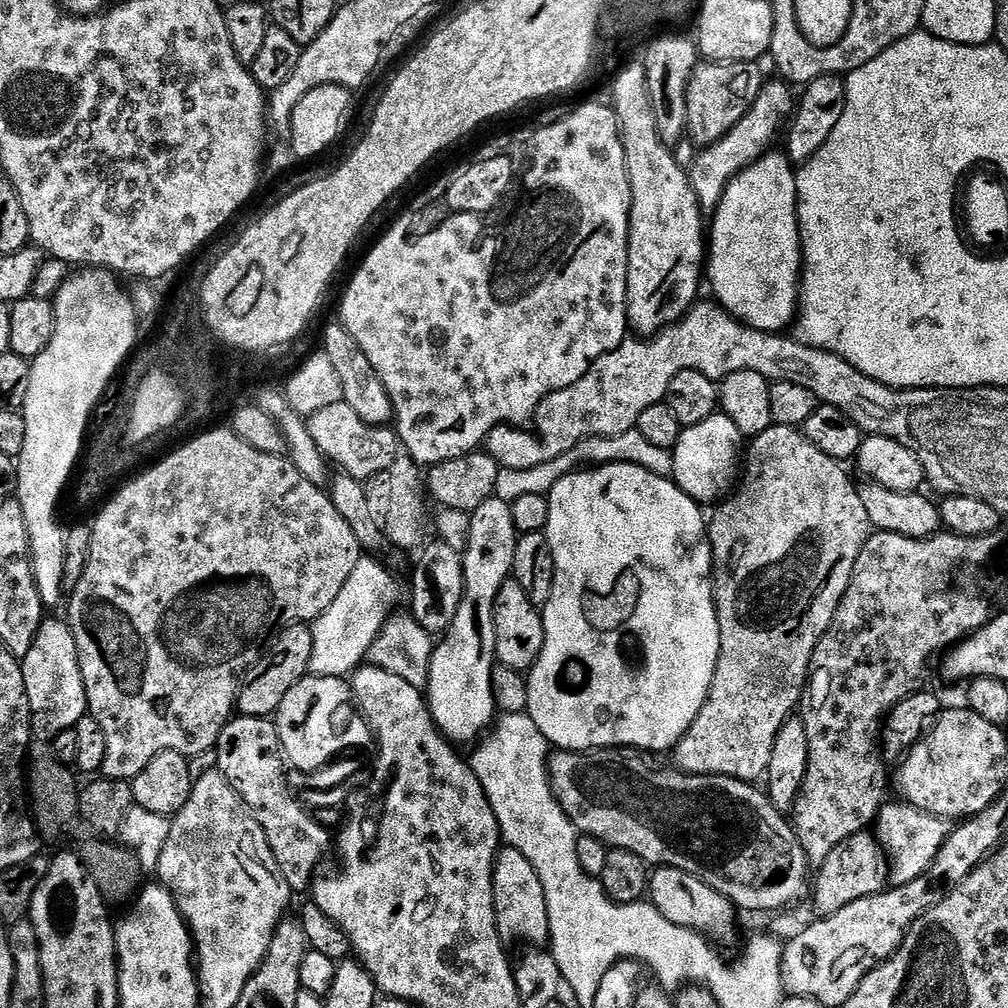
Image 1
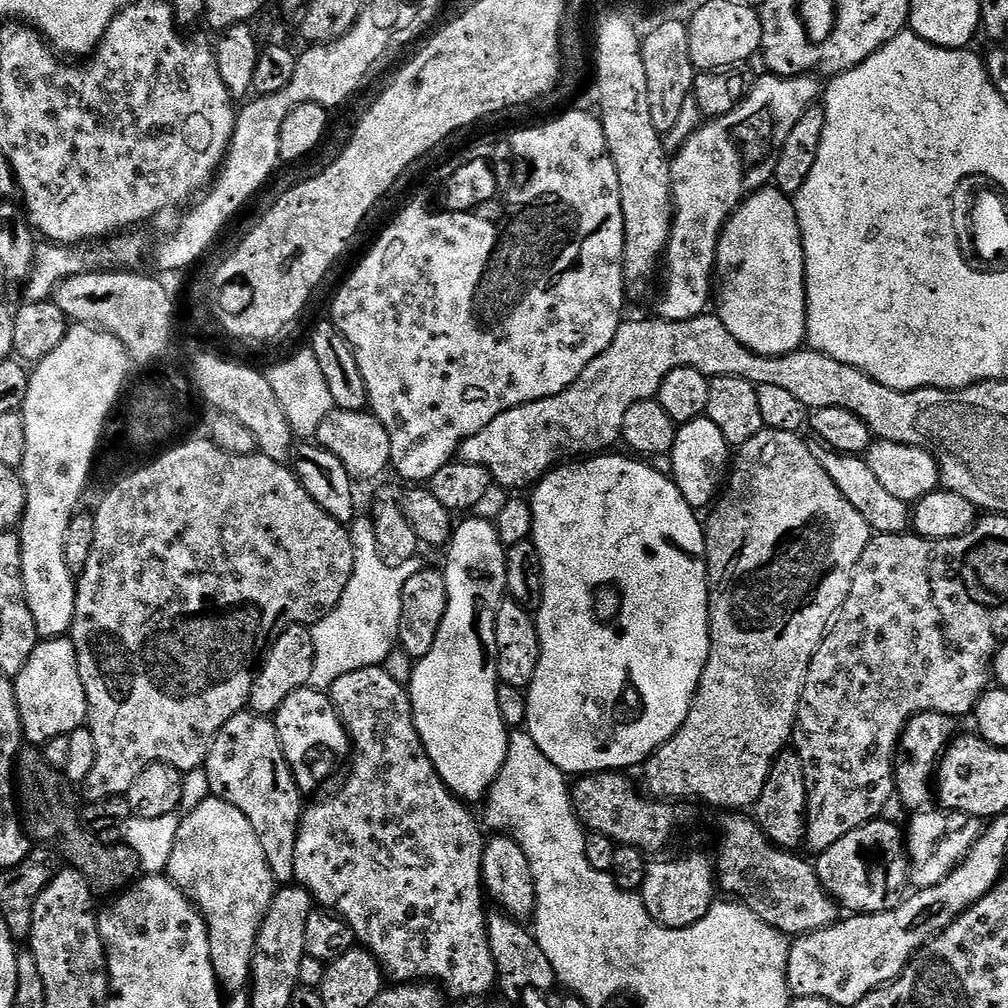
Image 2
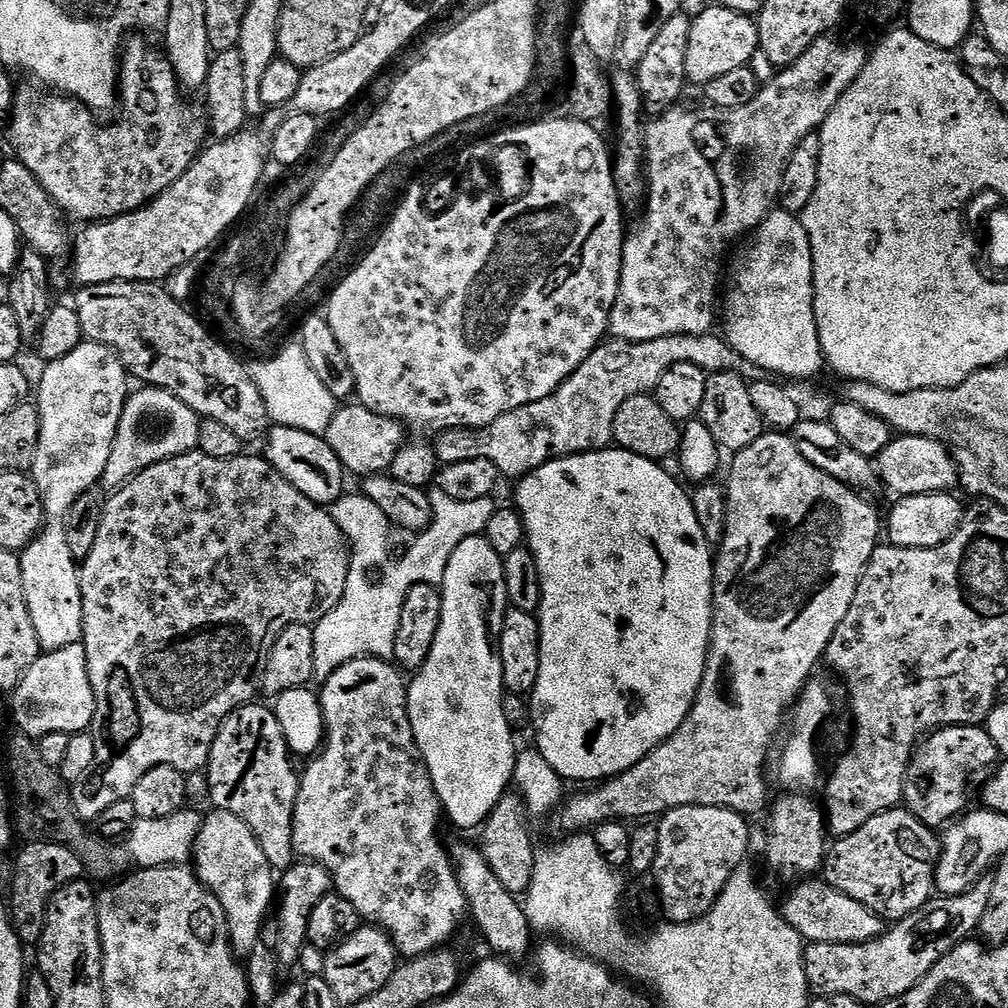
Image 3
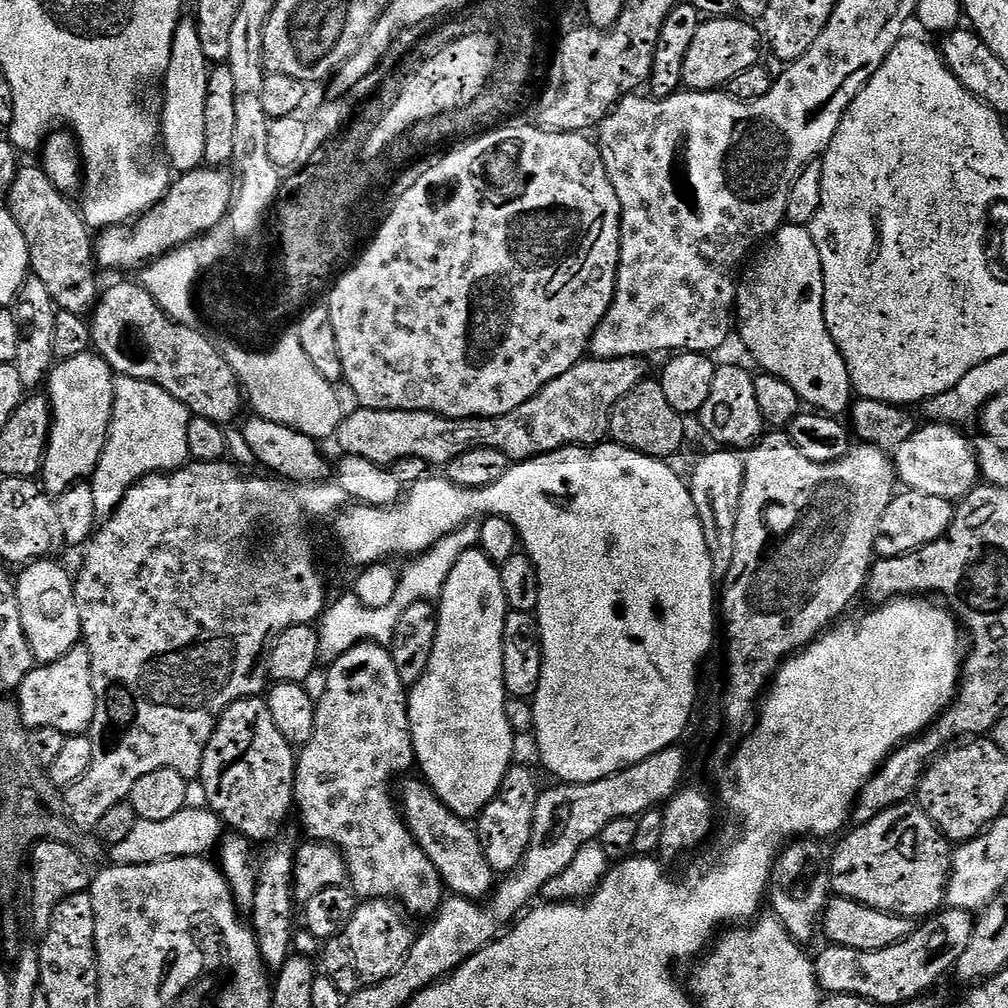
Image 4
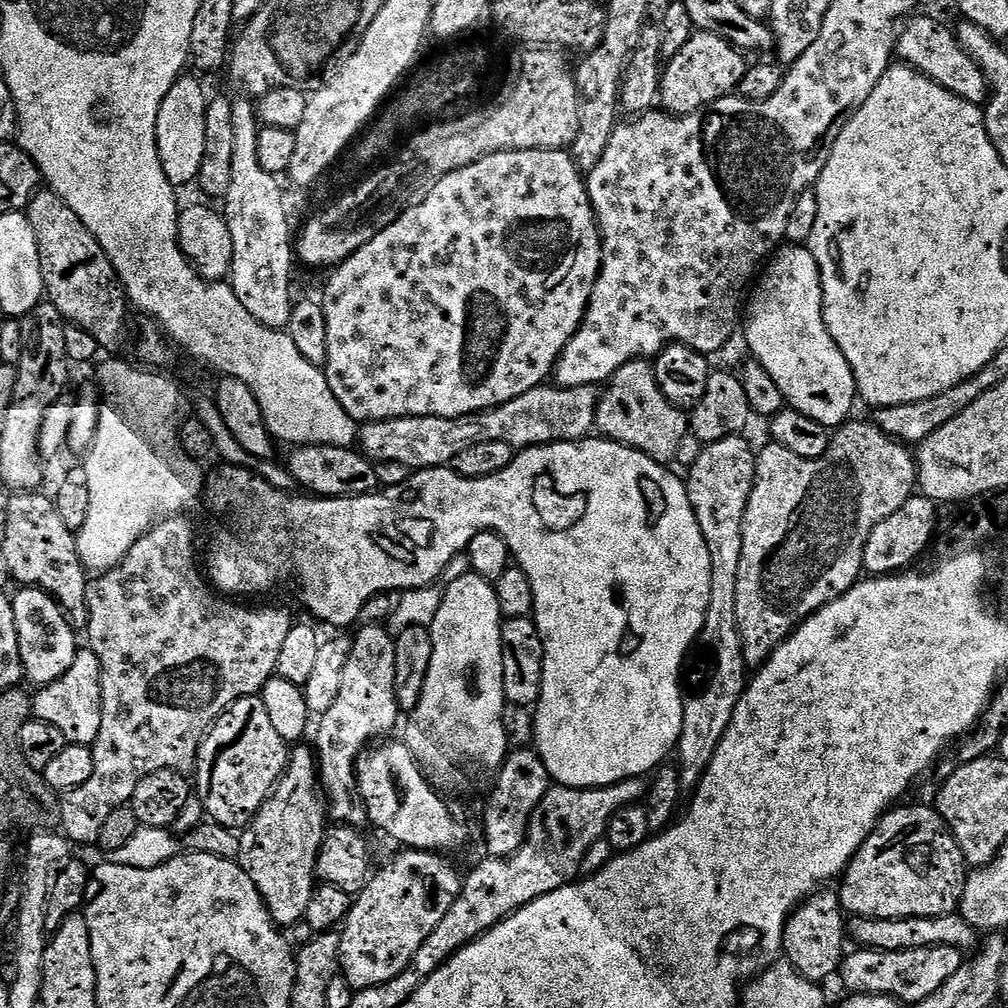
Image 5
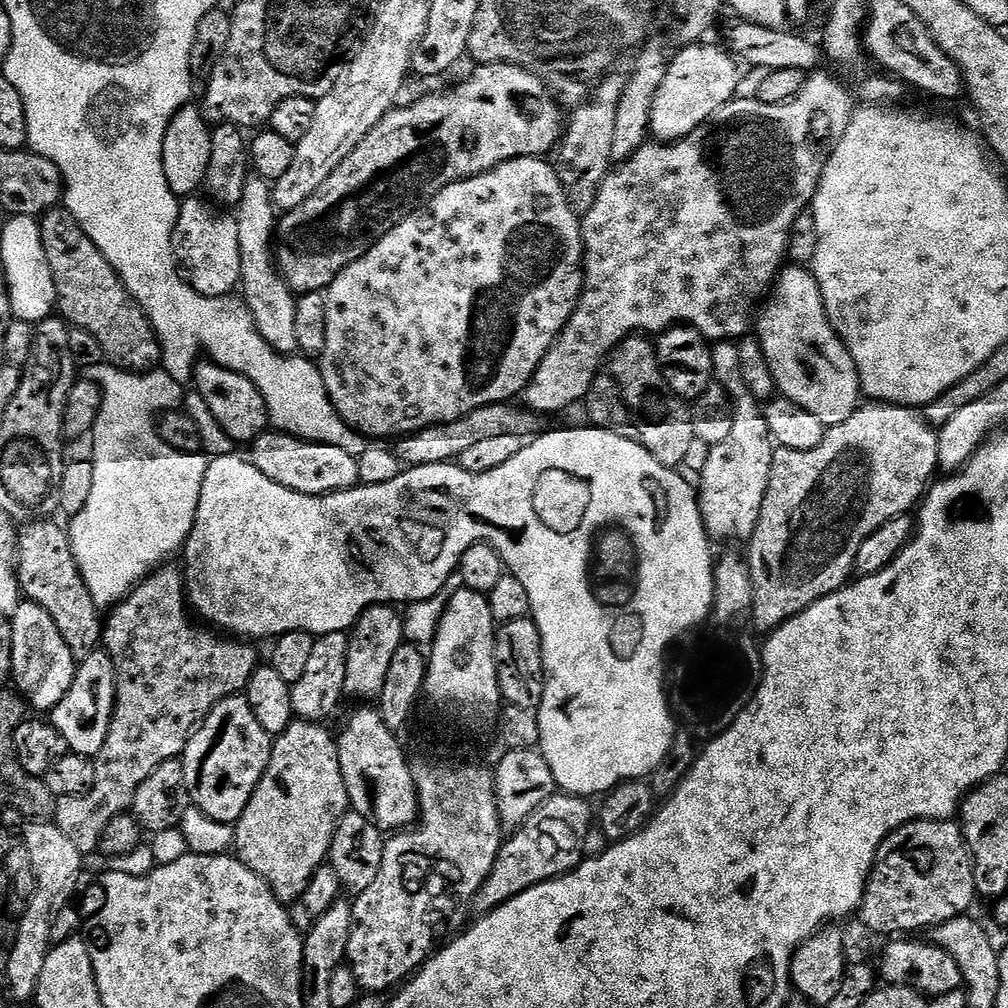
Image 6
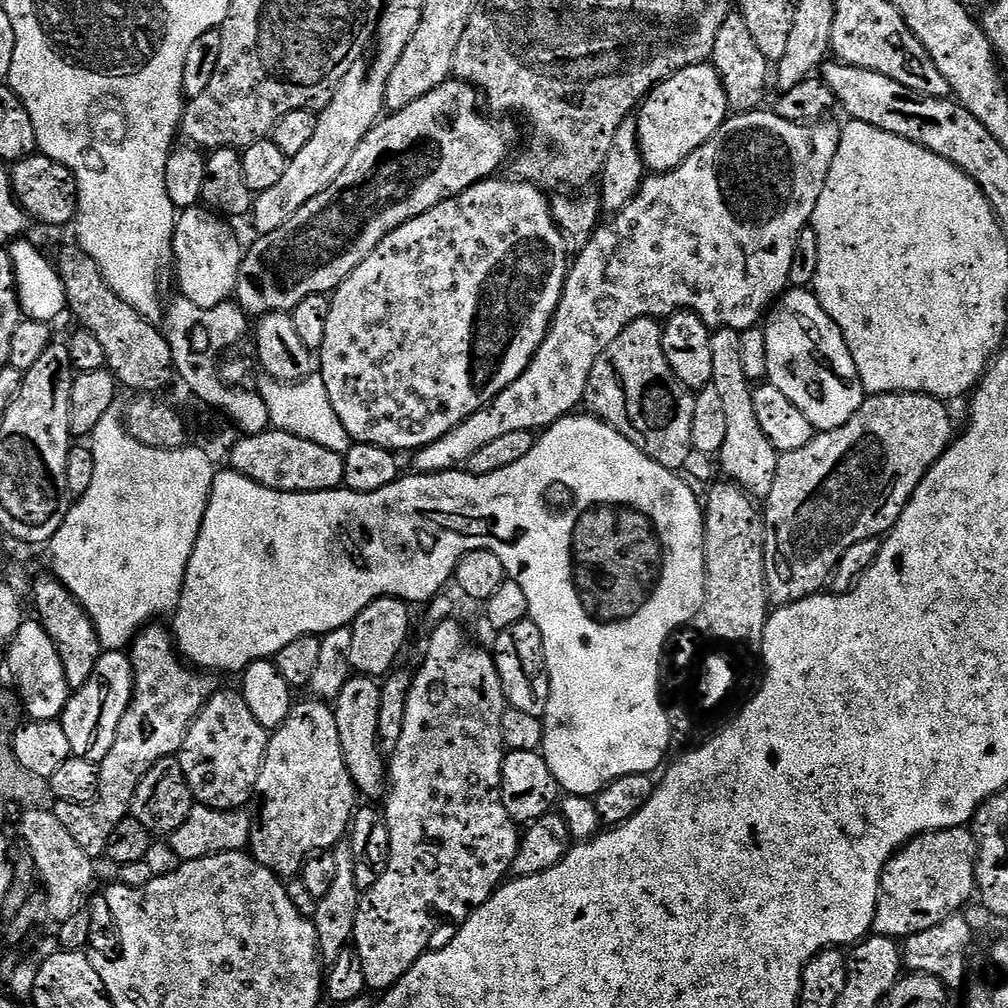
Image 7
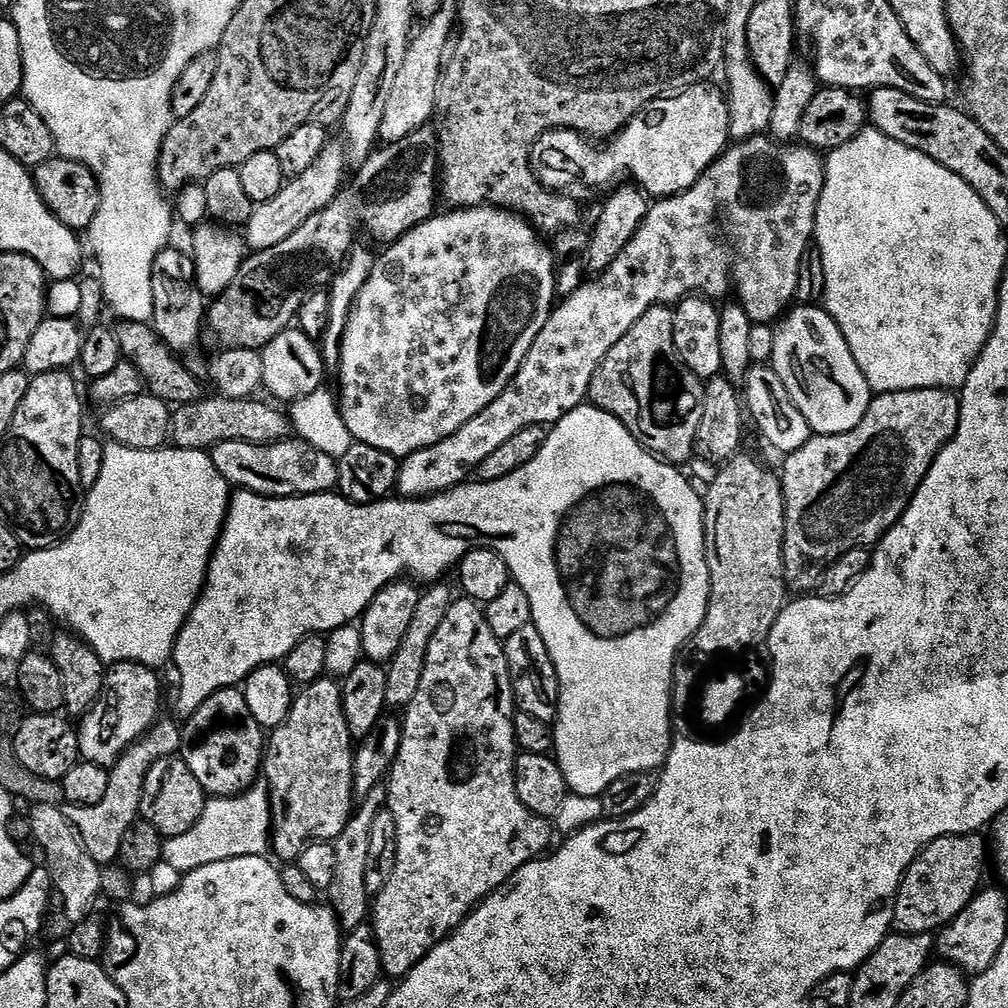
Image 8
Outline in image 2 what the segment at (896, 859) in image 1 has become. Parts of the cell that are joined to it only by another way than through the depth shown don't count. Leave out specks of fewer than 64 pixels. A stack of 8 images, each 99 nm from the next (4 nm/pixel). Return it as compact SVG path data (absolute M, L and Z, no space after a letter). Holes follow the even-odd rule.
M932 811L917 812L911 817L908 828L906 824L906 843L917 889L945 880L968 857L968 851L976 845L982 831L981 817L968 816L965 812Z

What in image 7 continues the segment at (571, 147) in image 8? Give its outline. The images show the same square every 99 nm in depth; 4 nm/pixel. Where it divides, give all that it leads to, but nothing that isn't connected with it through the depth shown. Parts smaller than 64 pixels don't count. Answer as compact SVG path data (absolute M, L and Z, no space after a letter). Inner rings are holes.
M711 63L691 64L678 70L669 80L657 84L647 96L644 97L638 109L638 127L640 129L640 152L644 155L645 169L653 173L669 172L674 170L698 146L702 146L710 137L719 130L730 115L726 90L723 80L713 68Z

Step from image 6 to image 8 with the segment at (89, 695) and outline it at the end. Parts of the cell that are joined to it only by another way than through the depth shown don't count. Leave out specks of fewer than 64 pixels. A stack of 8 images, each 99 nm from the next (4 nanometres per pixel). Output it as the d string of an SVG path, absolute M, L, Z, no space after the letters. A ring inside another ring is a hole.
M132 662L113 664L105 671L100 697L96 700L95 706L84 713L78 724L80 755L87 763L97 764L103 768L115 764L120 759L120 755L156 722L160 714L158 713L160 710L160 680L156 676L159 676L157 669Z

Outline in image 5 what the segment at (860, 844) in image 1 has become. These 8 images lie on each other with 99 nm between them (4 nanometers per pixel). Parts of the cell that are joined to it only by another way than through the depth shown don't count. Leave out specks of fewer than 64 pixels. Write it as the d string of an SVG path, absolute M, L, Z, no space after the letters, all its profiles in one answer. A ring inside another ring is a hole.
M912 804L909 808L900 807L904 806L896 806L885 812L884 817L876 824L876 829L854 854L839 881L840 905L849 917L897 920L951 916L957 911L970 868L964 863L964 855L954 834L936 813L935 807L923 808L920 804Z

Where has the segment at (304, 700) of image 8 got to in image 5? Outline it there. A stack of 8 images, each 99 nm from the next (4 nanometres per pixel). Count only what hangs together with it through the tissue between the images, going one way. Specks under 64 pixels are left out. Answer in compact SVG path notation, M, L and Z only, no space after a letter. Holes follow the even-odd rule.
M304 746L291 749L288 767L269 794L268 801L239 833L239 866L250 874L250 882L254 882L272 921L281 930L305 923L310 898L318 887L316 863L326 831L326 804L322 799L318 757L311 747L300 747Z

